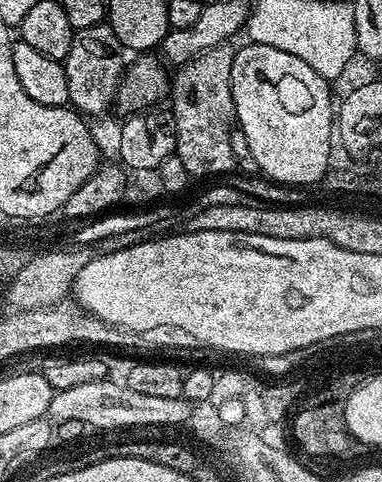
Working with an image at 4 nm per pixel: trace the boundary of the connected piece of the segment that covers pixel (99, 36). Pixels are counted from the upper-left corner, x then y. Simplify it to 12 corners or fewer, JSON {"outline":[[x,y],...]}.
{"outline":[[108,22],[74,31],[63,63],[69,104],[111,108],[127,67]]}

